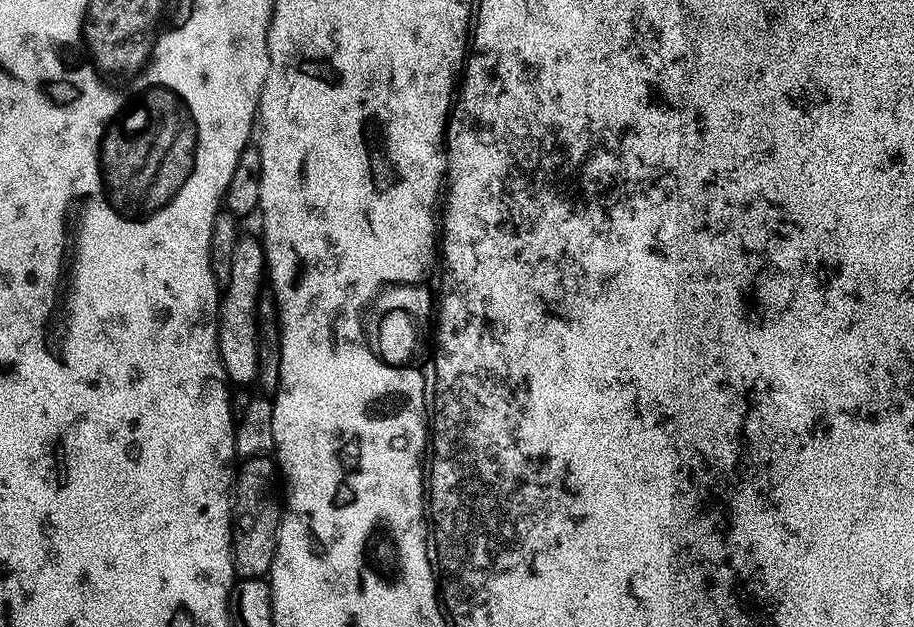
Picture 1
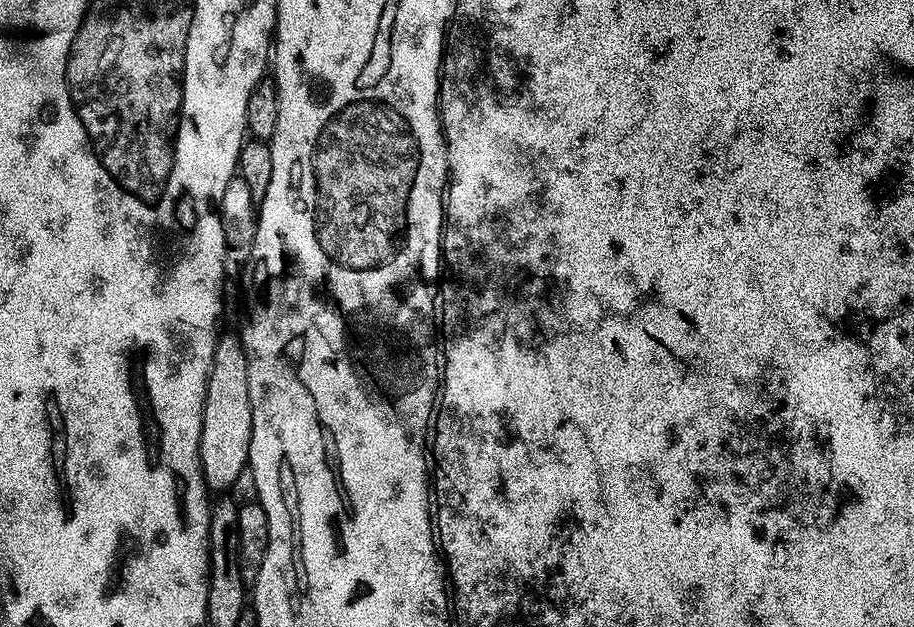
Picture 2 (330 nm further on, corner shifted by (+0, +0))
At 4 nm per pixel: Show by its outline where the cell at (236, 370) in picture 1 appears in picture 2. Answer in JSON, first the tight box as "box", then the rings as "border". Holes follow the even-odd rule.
{"box":[200,335,251,493],"border":[[[221,335],[216,341],[214,362],[208,375],[200,439],[202,474],[213,493],[227,493],[238,474],[247,468],[251,433],[250,374],[244,346],[239,335]]]}

